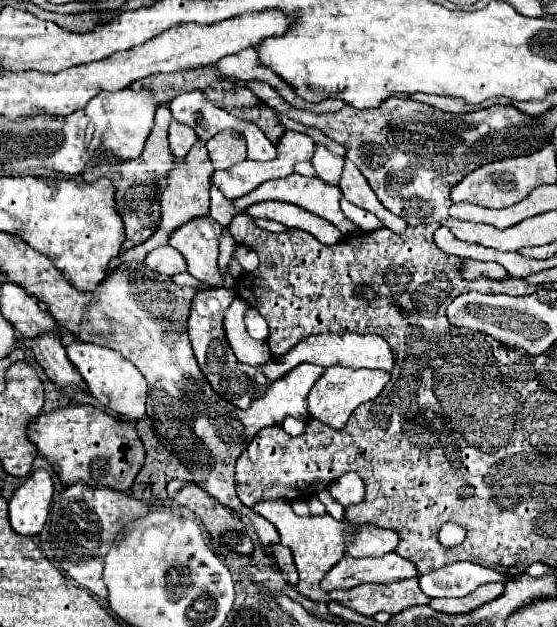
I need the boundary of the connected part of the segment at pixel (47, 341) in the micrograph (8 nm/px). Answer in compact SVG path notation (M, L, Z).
M44 334L38 338L26 338L22 344L30 350L34 350L36 362L44 368L46 376L60 388L66 388L68 384L74 384L78 390L88 392L86 382L74 368L74 364L68 360L66 350L62 346L62 340L56 334Z

